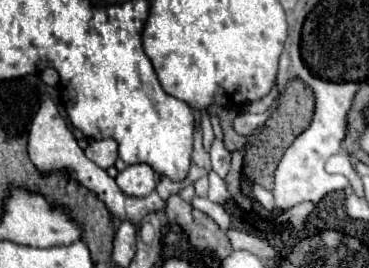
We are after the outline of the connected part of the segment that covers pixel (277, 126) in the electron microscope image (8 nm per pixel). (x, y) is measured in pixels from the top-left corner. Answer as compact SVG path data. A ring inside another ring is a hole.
M299 79L291 81L287 85L285 93L279 97L277 109L271 113L271 117L265 123L265 127L255 135L255 141L247 147L245 161L243 161L243 173L253 183L261 185L267 191L273 189L273 173L275 173L275 169L277 169L283 153L295 141L295 137L309 127L311 117L313 117L313 111L315 111L315 101L313 101L311 89L303 81L299 81ZM299 113L303 113L303 115L299 115Z

